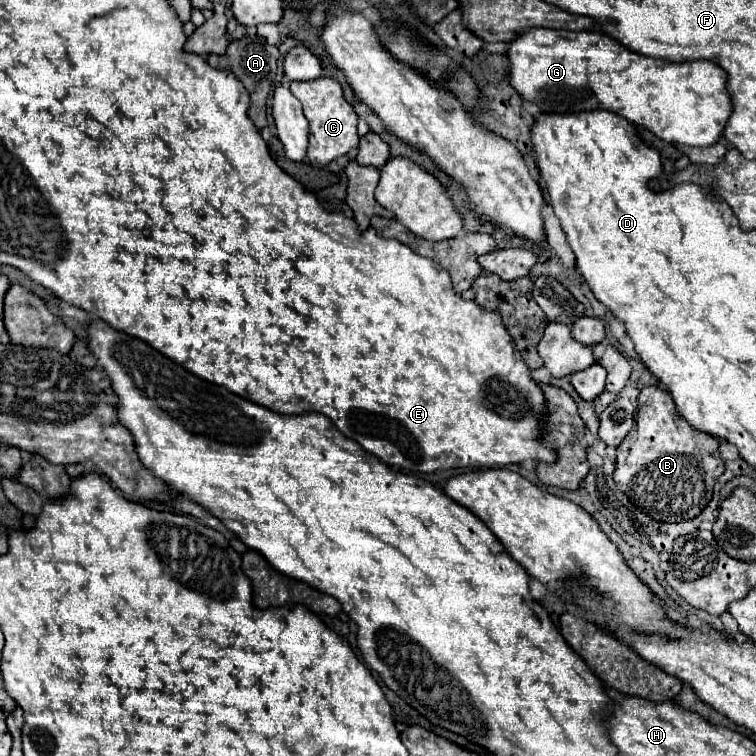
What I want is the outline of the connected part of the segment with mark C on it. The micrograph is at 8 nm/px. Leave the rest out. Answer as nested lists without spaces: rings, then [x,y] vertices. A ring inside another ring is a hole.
[[[320,76],[310,82],[292,82],[290,92],[302,102],[304,116],[310,122],[310,146],[308,146],[308,160],[314,166],[330,164],[332,160],[348,154],[352,148],[358,146],[358,134],[356,134],[356,112],[354,108],[344,100],[342,86],[328,76]]]

